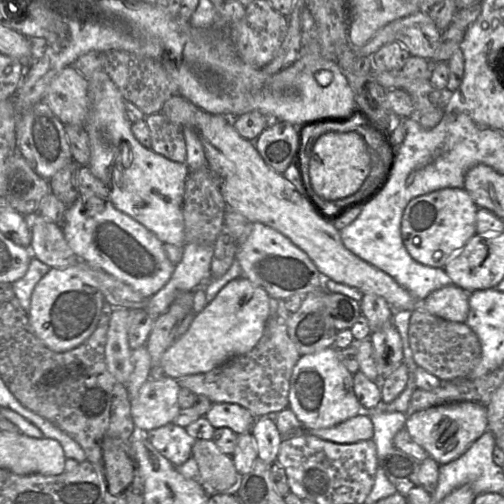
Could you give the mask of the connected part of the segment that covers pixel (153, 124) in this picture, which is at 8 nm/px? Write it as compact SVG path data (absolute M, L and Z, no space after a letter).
M160 112L146 116L144 121L150 132L150 149L171 161L185 163L186 143L182 127Z

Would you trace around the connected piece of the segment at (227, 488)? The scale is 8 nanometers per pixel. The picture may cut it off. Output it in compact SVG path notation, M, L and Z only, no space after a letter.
M196 440L192 447L192 457L198 465L199 479L210 496L214 493L232 492L234 485L239 482L240 477L243 476L239 475L239 473L237 472L232 457L224 454L212 440Z

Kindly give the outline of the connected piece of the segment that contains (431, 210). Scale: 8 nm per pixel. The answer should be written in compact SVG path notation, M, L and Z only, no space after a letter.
M444 188L412 199L404 209L401 235L410 256L418 263L444 268L476 233L479 207L463 188Z

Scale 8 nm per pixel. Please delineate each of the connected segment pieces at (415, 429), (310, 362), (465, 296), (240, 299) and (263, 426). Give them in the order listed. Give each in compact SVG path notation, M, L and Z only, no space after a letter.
M457 402L407 414L406 429L439 465L452 462L488 429L487 406L476 402Z
M334 346L302 355L293 369L289 408L306 430L329 428L359 415L361 404L354 392L353 374L339 361L337 350Z
M451 284L435 290L418 308L451 322L465 323L469 313L469 293Z
M241 277L227 283L216 297L197 313L189 329L178 337L163 353L160 361L165 376L178 380L187 375L207 373L229 359L251 351L261 339L269 317L270 296L262 288Z
M268 417L257 418L251 433L255 439L258 458L266 463L274 464L284 439L277 428L276 422Z

